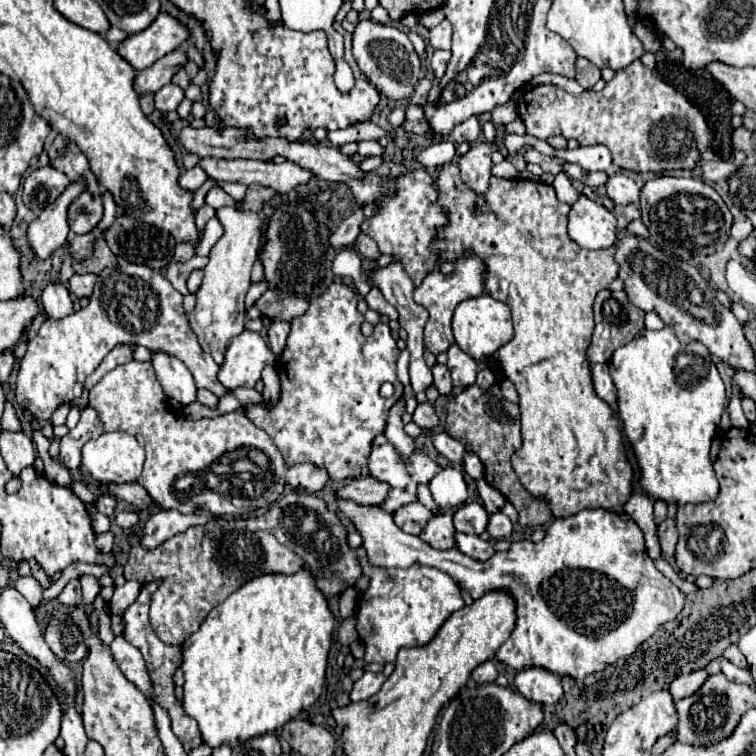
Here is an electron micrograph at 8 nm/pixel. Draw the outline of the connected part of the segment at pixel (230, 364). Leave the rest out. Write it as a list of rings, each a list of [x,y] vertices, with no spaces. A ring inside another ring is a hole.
[[[244,330],[228,346],[218,380],[230,390],[238,386],[254,388],[266,362],[276,364],[276,360],[278,356],[268,348],[266,340],[258,332]]]

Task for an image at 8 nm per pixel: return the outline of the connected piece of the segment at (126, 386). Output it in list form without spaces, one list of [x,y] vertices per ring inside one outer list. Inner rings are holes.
[[[132,360],[110,370],[90,390],[88,404],[96,408],[106,432],[128,432],[144,446],[146,462],[138,482],[162,510],[176,508],[188,514],[204,508],[216,518],[222,514],[248,514],[258,508],[268,508],[284,492],[288,466],[272,438],[244,416],[246,408],[216,418],[188,420],[164,400],[150,362]],[[252,452],[258,452],[254,464],[262,470],[234,470],[234,462],[252,456]]]

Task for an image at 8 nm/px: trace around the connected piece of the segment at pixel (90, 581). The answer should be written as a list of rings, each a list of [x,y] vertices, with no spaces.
[[[82,576],[80,582],[82,582],[82,592],[84,592],[82,604],[84,604],[84,606],[90,606],[90,604],[94,602],[94,598],[98,596],[98,592],[100,592],[98,578],[96,578],[96,576]]]

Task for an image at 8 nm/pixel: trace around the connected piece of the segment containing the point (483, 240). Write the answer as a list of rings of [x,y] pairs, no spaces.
[[[448,162],[442,166],[438,178],[434,180],[434,188],[438,192],[438,200],[440,200],[440,206],[444,208],[446,216],[448,216],[448,224],[444,228],[438,228],[436,234],[438,238],[432,240],[432,252],[436,252],[438,258],[442,260],[448,260],[448,262],[456,262],[458,258],[462,258],[464,254],[476,254],[478,258],[484,260],[486,264],[486,282],[484,282],[484,288],[486,292],[496,298],[496,300],[502,300],[510,306],[512,310],[512,320],[514,320],[514,336],[508,344],[504,344],[500,350],[498,350],[498,360],[506,372],[506,378],[510,378],[520,394],[520,412],[522,412],[522,448],[516,452],[516,474],[520,478],[520,482],[528,488],[528,492],[536,498],[544,498],[548,500],[548,504],[552,506],[552,514],[556,518],[566,518],[566,516],[572,516],[584,508],[606,508],[606,510],[622,510],[622,504],[628,500],[630,492],[632,492],[632,468],[626,460],[626,454],[624,454],[624,446],[622,446],[622,434],[618,430],[618,418],[614,416],[612,408],[600,400],[594,392],[594,386],[592,386],[592,376],[590,376],[590,364],[586,360],[586,350],[590,346],[590,336],[592,336],[592,330],[594,330],[594,318],[592,318],[592,302],[596,298],[596,294],[606,288],[616,276],[618,276],[618,264],[614,260],[614,252],[616,252],[616,246],[612,248],[604,248],[604,250],[584,250],[580,248],[566,232],[566,224],[568,224],[568,212],[570,212],[570,204],[562,204],[558,198],[556,198],[556,192],[552,186],[548,184],[542,184],[542,182],[534,182],[534,180],[522,180],[522,178],[516,178],[516,180],[506,180],[506,178],[498,178],[498,176],[492,176],[490,178],[490,186],[488,186],[488,192],[484,194],[476,194],[472,192],[472,188],[468,188],[462,178],[460,178],[460,168],[458,168],[458,162]]]

